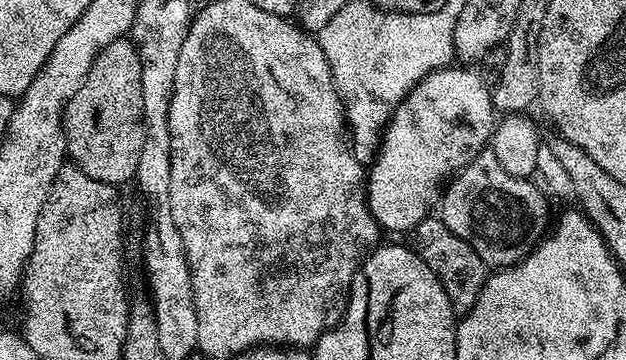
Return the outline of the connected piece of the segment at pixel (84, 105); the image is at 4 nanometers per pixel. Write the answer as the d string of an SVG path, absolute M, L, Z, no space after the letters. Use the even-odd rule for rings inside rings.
M129 38L112 41L96 57L88 77L84 77L84 85L66 100L62 128L69 162L88 173L88 177L115 185L133 180L136 165L140 165L140 149L144 149L144 100L140 97L140 57Z

